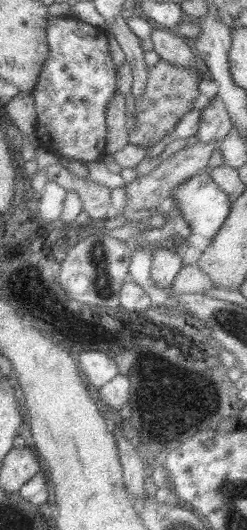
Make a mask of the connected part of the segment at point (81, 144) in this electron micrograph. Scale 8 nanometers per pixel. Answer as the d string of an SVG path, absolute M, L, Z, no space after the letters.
M50 16L47 25L47 46L49 57L39 73L39 78L31 90L37 114L36 134L41 147L54 151L60 157L78 161L99 161L105 156L106 145L106 108L115 95L118 67L109 54L108 34L81 20Z

